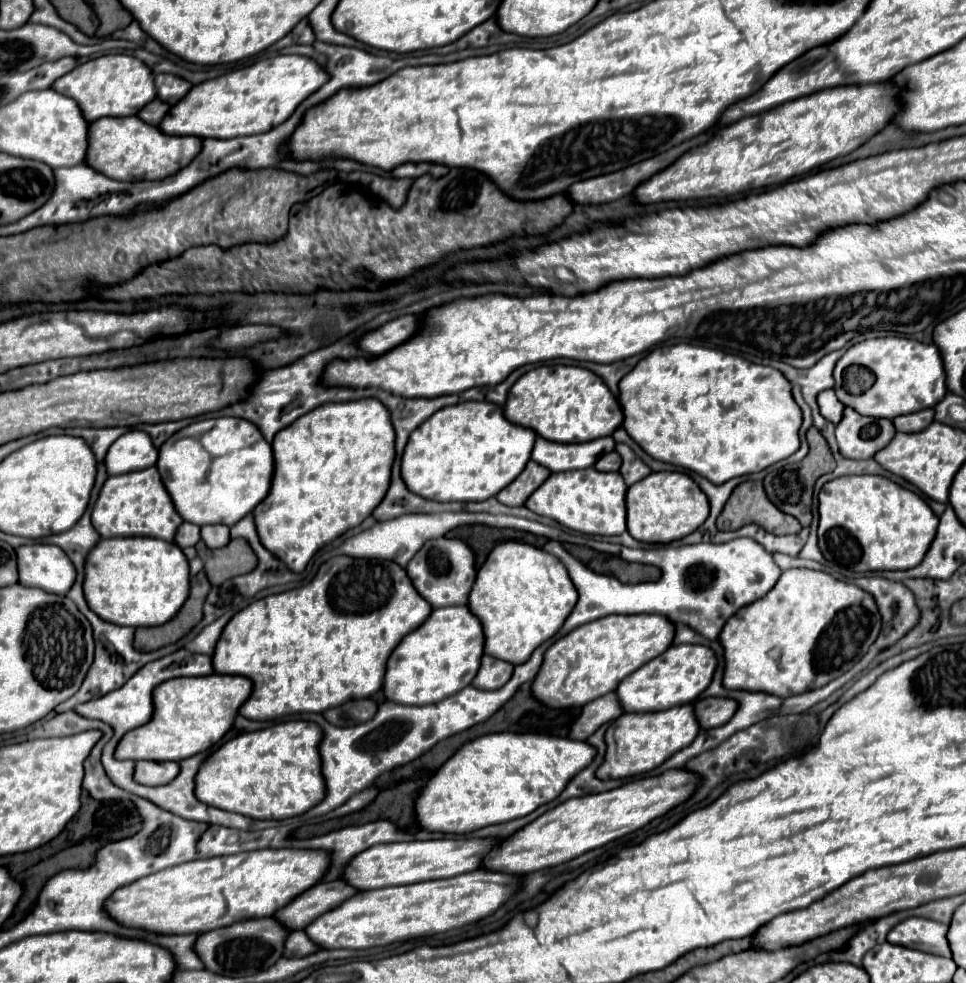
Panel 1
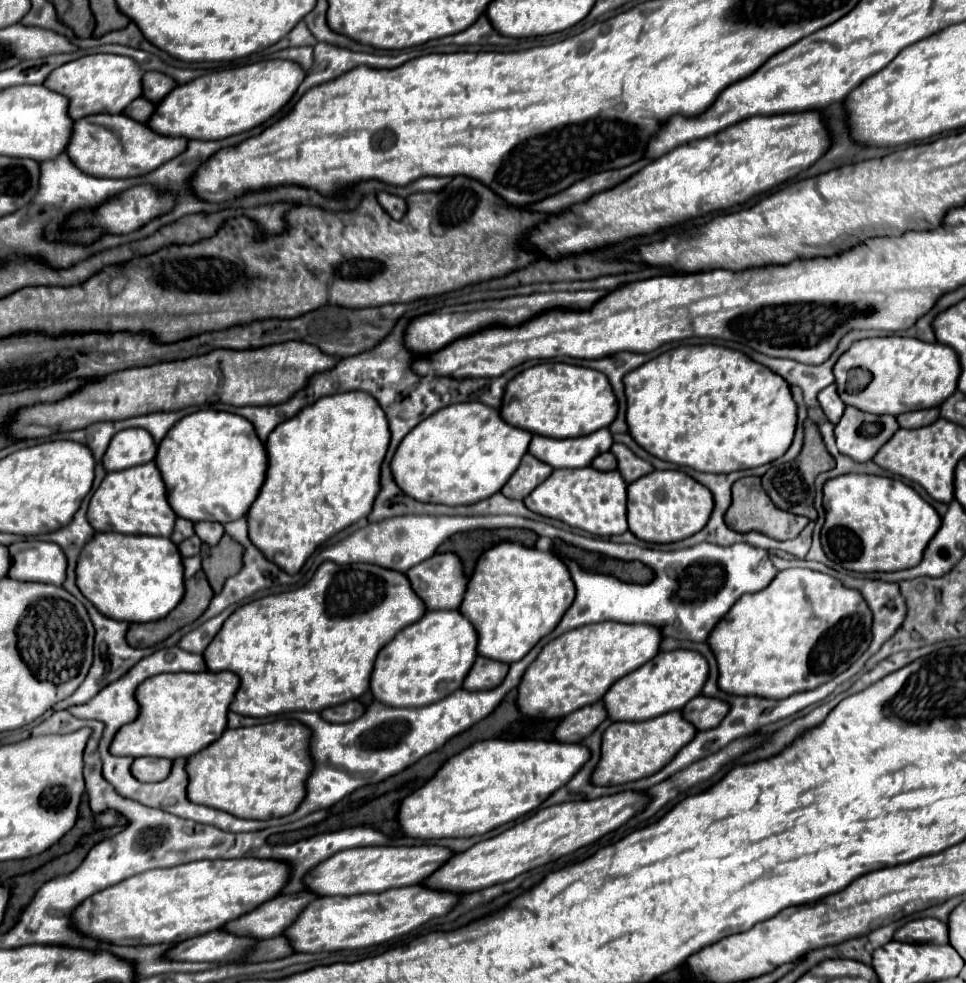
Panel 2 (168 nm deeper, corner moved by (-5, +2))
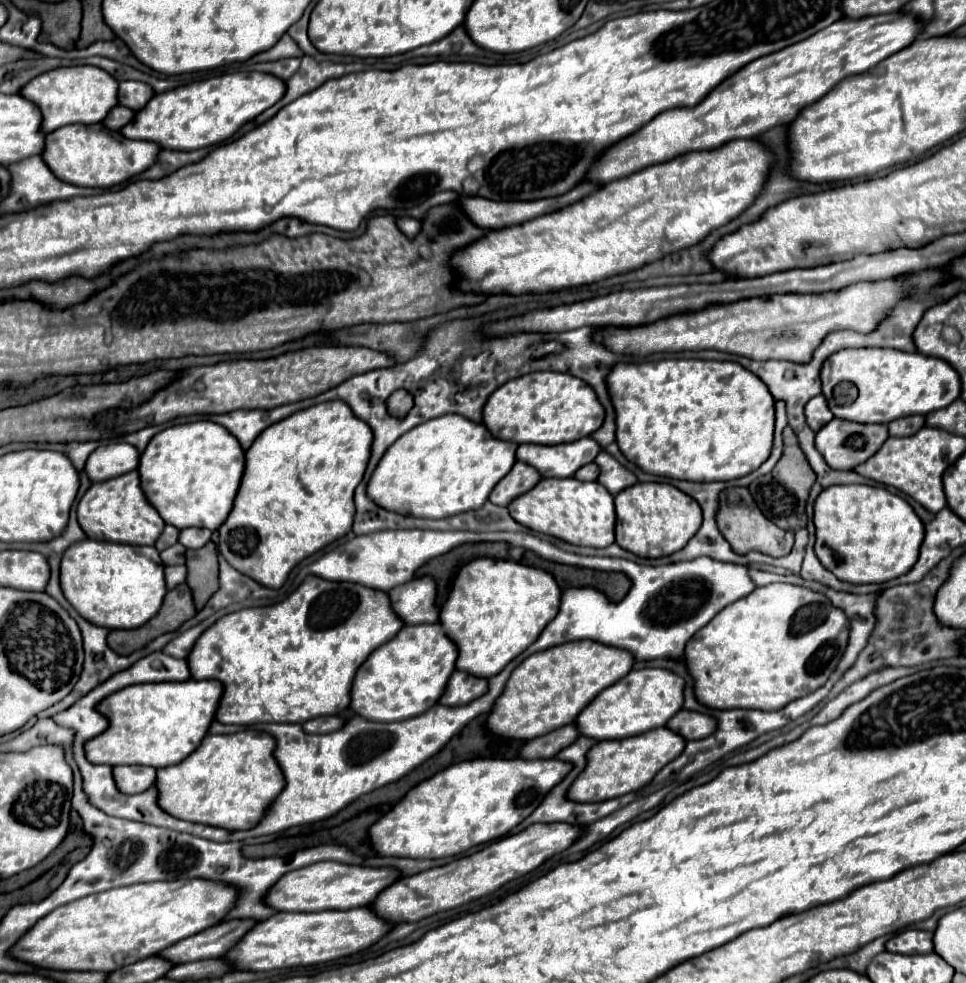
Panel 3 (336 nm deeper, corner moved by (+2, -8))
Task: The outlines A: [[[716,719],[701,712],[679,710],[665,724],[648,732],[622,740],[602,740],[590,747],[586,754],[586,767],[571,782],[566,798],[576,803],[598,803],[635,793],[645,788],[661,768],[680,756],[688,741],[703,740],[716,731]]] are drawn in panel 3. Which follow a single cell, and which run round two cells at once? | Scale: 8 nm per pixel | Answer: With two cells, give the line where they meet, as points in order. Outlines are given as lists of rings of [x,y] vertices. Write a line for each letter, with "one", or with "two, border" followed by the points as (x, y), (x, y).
A: two, border (664, 727), (677, 733), (686, 742)

